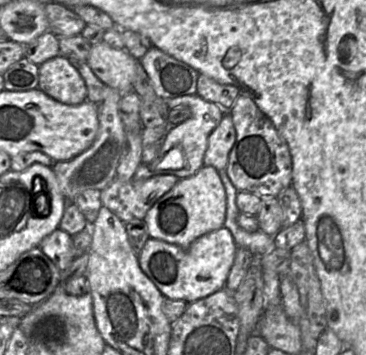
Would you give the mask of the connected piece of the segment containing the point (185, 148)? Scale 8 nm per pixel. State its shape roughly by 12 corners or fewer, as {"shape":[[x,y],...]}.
{"shape":[[199,95],[164,99],[190,117],[170,126],[156,157],[133,179],[203,167],[210,133],[226,110]]}

